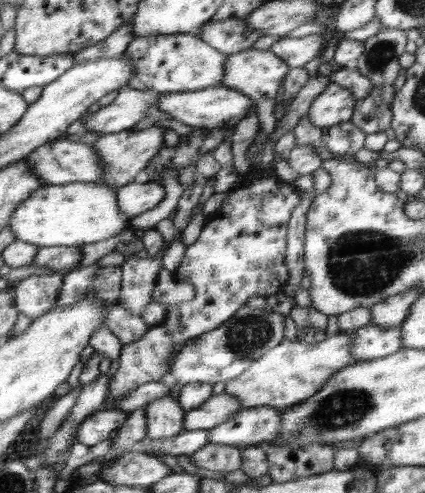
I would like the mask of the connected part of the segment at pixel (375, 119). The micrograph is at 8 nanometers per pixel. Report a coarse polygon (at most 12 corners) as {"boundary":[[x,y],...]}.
{"boundary":[[407,30],[363,42],[357,71],[371,82],[349,120],[365,135],[391,127]]}

